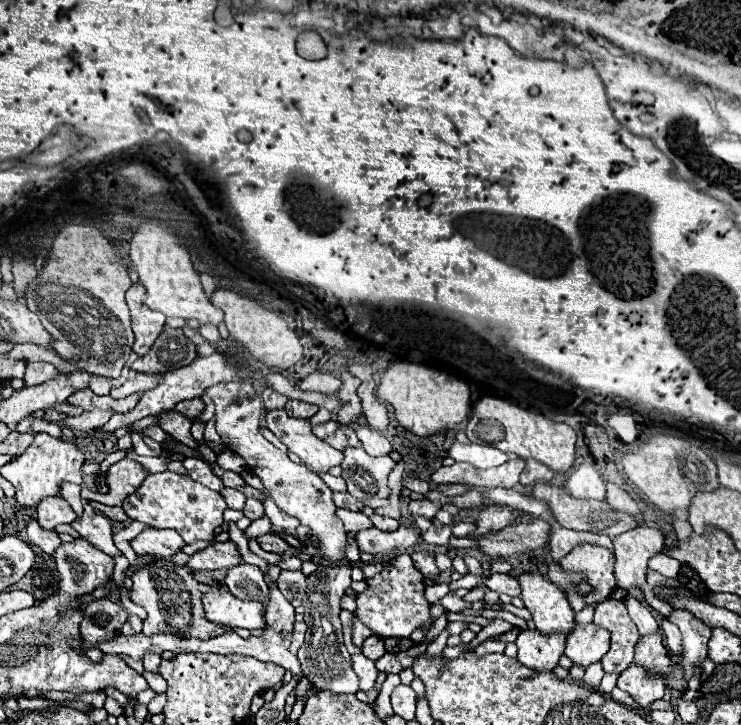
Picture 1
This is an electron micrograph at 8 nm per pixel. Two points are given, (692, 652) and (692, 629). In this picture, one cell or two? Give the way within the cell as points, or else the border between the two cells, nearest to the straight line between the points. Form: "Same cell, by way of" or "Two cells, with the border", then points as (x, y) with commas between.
Same cell, by way of (694, 641)

